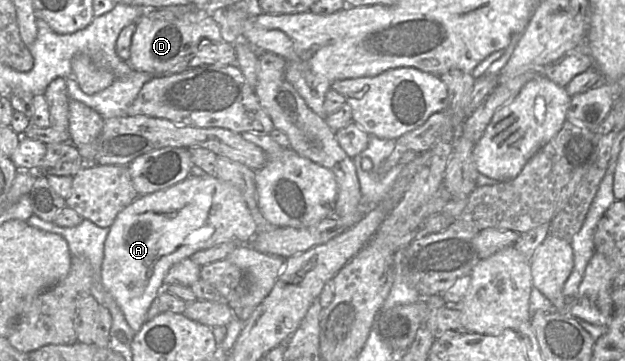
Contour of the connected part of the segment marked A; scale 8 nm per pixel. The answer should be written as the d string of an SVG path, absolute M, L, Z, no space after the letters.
M208 174L189 175L169 188L138 196L119 212L109 228L104 244L104 259L101 267L102 284L115 299L127 323L136 333L145 323L146 313L151 303L164 289L164 277L174 264L189 258L198 251L221 243L249 244L255 235L256 224L237 187Z

